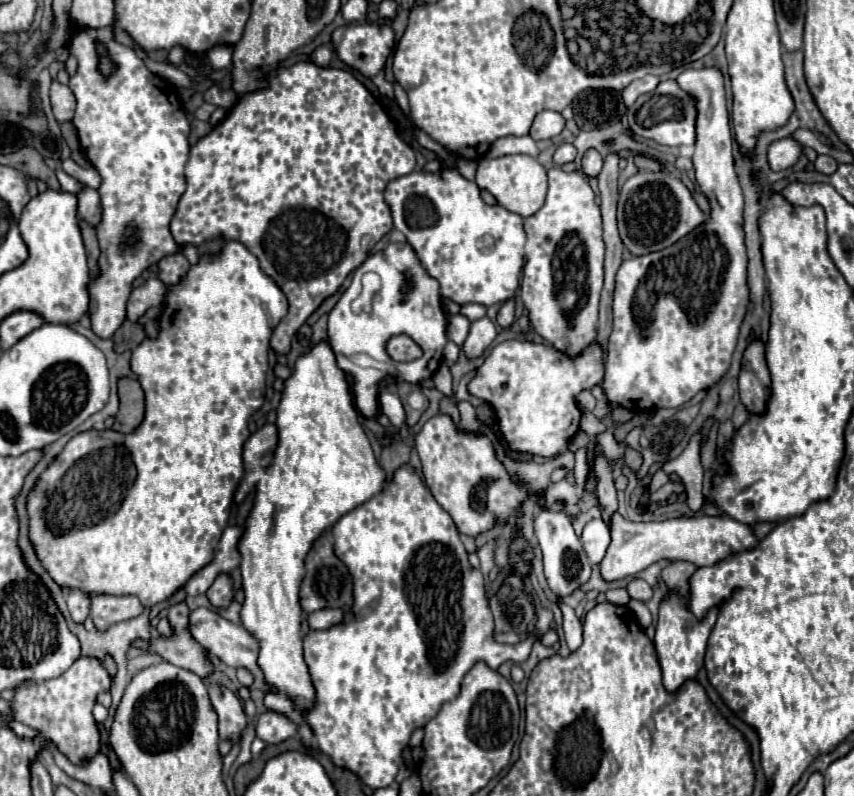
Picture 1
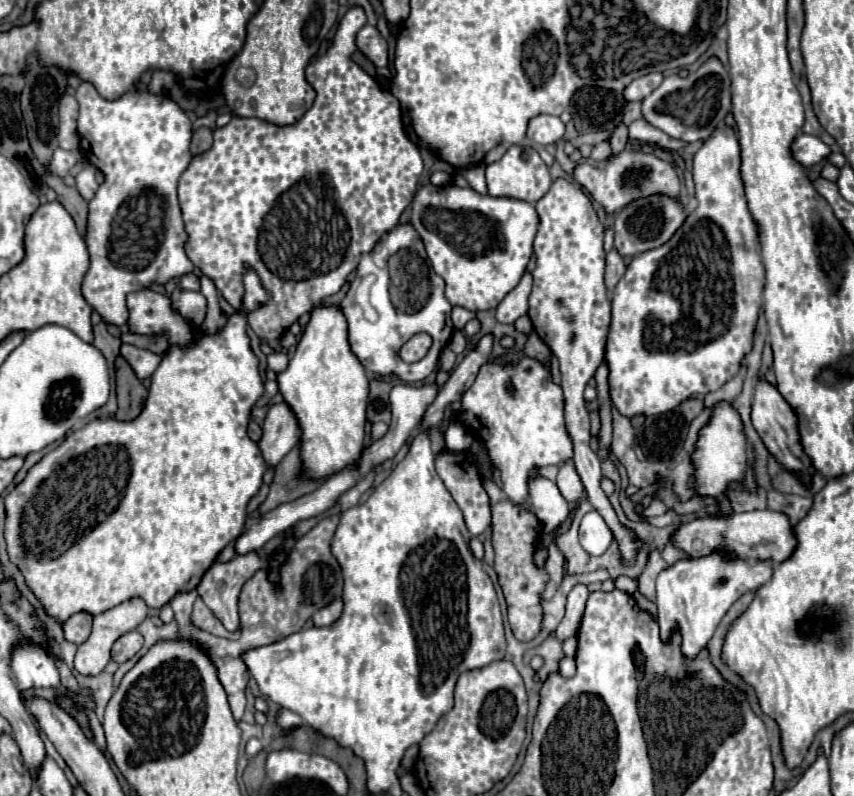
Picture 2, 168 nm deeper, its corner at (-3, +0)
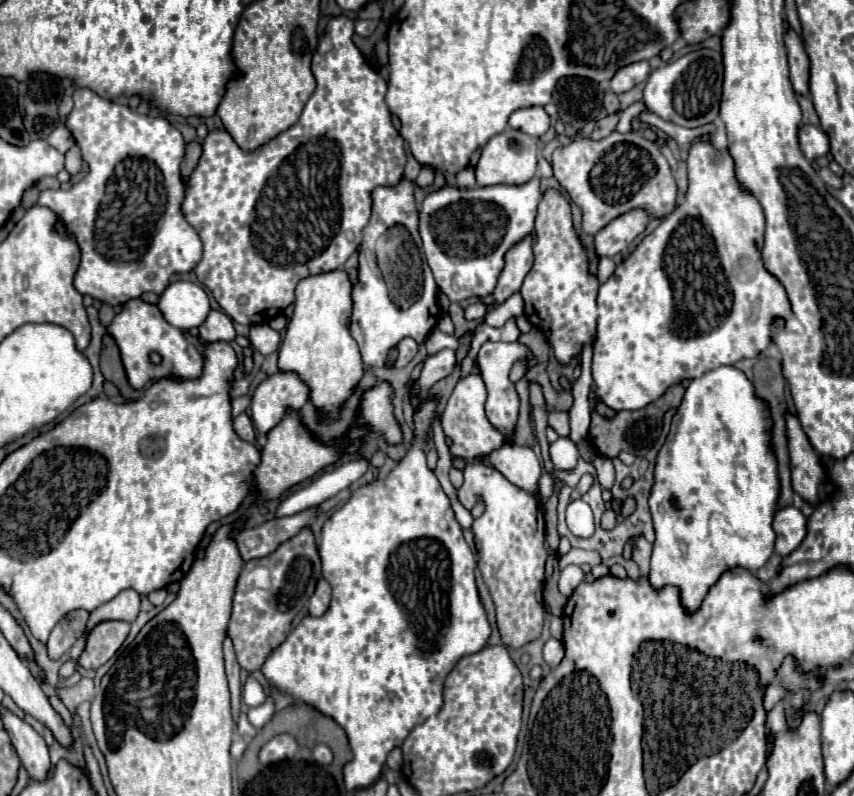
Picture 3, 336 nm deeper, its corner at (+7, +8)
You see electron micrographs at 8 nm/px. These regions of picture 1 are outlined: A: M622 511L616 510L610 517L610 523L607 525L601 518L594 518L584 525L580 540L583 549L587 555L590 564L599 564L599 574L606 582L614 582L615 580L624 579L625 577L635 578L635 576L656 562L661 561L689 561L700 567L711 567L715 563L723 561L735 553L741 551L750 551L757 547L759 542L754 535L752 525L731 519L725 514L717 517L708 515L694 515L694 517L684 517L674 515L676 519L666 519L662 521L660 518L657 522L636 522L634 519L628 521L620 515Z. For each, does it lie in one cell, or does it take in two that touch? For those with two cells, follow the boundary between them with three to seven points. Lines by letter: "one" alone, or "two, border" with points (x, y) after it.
A: two, border (608, 525), (610, 541), (599, 564)

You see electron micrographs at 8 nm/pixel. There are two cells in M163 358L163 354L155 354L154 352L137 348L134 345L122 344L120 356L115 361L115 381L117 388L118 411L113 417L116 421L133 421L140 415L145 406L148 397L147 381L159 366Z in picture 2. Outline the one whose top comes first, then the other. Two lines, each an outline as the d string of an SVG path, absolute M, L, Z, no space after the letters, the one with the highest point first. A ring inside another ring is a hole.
M122 344L120 356L129 362L129 366L133 368L139 380L145 382L149 381L163 358L163 354L155 354L143 348L137 348L132 344Z
M122 356L117 357L114 365L119 409L113 417L116 421L133 421L145 406L148 397L147 383L139 380L129 362Z

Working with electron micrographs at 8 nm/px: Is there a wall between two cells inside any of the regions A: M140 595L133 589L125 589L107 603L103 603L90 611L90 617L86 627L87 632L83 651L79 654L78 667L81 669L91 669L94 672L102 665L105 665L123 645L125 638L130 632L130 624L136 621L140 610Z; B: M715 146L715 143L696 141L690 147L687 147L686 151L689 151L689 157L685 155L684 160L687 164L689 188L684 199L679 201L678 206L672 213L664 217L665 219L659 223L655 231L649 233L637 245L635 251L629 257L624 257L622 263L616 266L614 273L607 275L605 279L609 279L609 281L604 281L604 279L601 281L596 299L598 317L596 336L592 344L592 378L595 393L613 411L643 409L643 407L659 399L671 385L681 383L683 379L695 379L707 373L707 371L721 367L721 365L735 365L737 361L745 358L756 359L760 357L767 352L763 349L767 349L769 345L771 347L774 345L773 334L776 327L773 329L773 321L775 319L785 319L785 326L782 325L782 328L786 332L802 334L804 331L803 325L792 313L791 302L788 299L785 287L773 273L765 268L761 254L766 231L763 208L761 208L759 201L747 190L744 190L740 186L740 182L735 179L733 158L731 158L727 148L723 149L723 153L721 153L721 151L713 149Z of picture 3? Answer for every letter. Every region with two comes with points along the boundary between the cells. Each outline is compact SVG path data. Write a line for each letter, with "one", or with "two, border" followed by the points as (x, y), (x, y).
A: two, border (129, 624), (119, 619), (101, 620), (87, 630)
B: one

